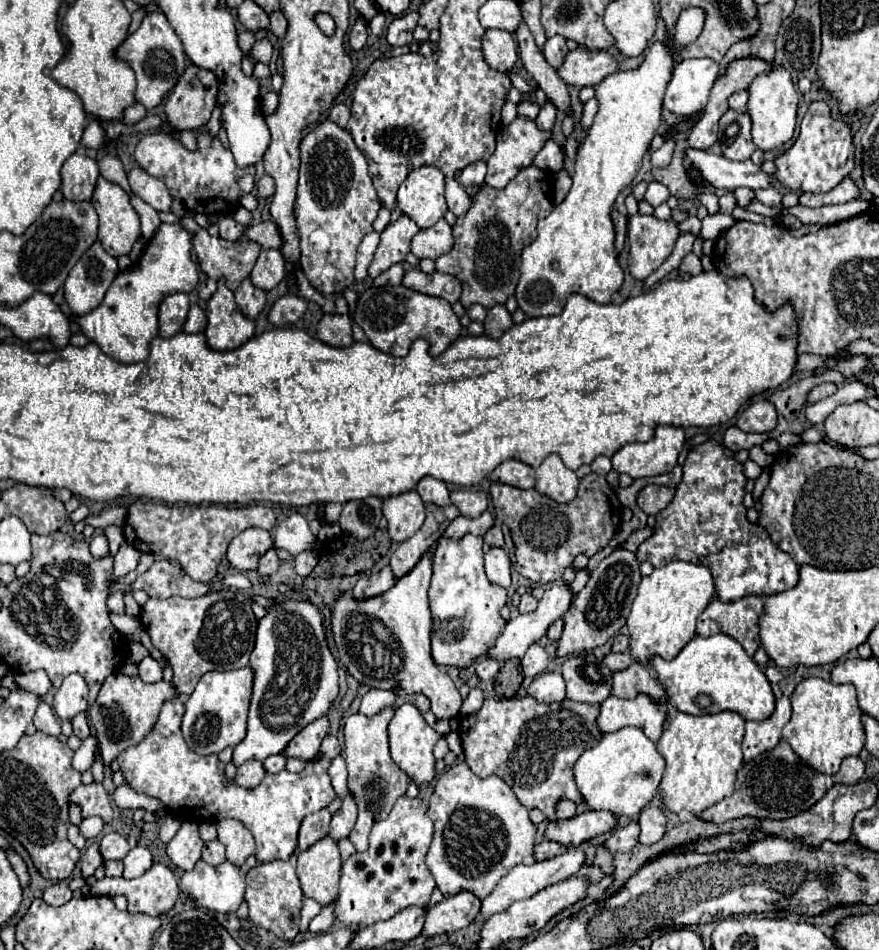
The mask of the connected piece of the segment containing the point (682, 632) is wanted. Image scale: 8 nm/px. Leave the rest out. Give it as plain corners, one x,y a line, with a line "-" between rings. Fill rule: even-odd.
670,561
668,565
654,569
652,575
642,577
638,597
634,599
632,611
630,611
628,621
626,621
626,627
630,631
630,655
632,655
632,659
636,659
640,663
646,663
654,655
660,655
662,659
668,659
668,661
674,659
682,651
682,647
696,635
696,619
708,607
714,593
716,593
716,587
714,587
714,579
712,579
710,569
704,565
696,565
696,563

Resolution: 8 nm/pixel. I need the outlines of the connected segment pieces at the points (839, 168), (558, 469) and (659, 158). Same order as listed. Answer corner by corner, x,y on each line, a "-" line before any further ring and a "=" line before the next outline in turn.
814,101
810,103
802,125
800,135
792,149
788,149
784,155
780,155
776,161
778,171
774,173
776,179
790,191
796,193
828,193
834,189
844,177
848,177
854,169
854,141
852,141
852,129
844,121
832,119
830,107
826,101
=
548,455
536,469
536,491
554,499
556,503
570,503
576,497
578,477
572,469
564,467
558,455
=
668,139
658,151
652,153
652,163
654,163
656,167
666,167
666,165
670,163
670,159
672,159
674,145
676,145
676,141
674,141
674,139

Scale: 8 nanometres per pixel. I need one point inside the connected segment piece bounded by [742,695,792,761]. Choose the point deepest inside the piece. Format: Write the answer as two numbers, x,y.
760,736

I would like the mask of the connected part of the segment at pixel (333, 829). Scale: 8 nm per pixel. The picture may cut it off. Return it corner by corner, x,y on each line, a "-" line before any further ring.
348,793
344,797
344,801
342,801
342,807
332,815
332,825
330,825
330,833
328,835
334,841
344,839
352,831
354,823
356,823
356,801
354,801
352,793

